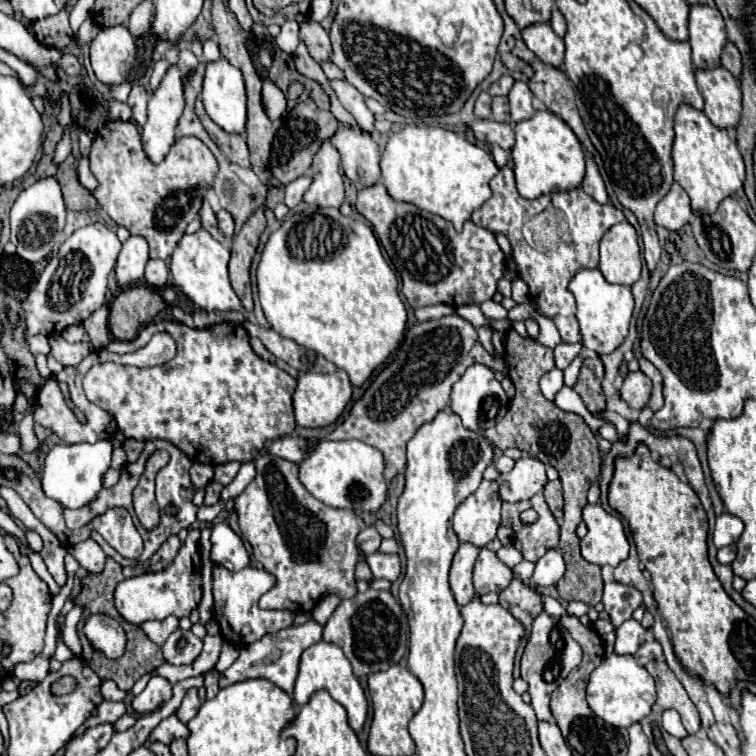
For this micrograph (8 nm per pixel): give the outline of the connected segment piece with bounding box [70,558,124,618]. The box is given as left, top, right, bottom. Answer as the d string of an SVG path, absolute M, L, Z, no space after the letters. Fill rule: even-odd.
M106 558L106 566L100 574L88 574L82 578L82 590L80 594L74 594L70 600L76 606L82 606L82 614L108 614L112 618L118 618L118 610L114 606L114 588L118 582L122 582L122 566L114 562L112 558Z

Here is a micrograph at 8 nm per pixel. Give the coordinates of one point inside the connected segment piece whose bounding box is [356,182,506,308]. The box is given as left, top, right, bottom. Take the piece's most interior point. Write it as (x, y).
(438, 265)

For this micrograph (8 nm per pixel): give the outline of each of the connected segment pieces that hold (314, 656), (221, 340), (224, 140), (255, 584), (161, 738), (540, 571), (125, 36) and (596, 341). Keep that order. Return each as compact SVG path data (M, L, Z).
M318 642L316 646L310 646L308 650L304 650L302 660L300 660L300 672L298 672L298 680L296 680L296 688L294 688L294 700L298 706L306 704L314 692L318 690L326 690L336 702L340 702L346 712L348 712L348 724L350 728L358 734L366 722L366 714L368 714L368 702L364 696L364 690L358 682L358 678L352 672L352 666L348 662L348 658L344 656L344 652L340 650L340 646L332 646L328 642Z
M164 320L160 324L148 324L144 326L138 336L130 342L110 342L106 348L110 352L132 352L146 344L146 332L168 332L176 342L176 356L162 364L152 368L136 368L136 366L124 366L114 362L94 364L86 376L84 376L84 392L90 402L100 406L102 410L110 412L118 428L126 434L126 438L134 440L154 440L164 438L178 446L192 462L202 462L210 466L218 466L224 462L250 462L256 458L256 454L264 448L266 440L276 440L282 436L288 436L294 432L296 422L292 414L292 394L296 390L296 380L280 370L278 366L262 360L248 344L248 332L242 324L222 322L214 324L210 328L198 330L188 328L186 324Z
M196 100L196 114L202 122L202 126L206 128L206 132L210 134L210 138L218 144L218 148L226 154L226 158L242 168L250 168L250 158L248 158L248 146L246 146L246 138L240 134L224 134L224 130L220 130L206 114L202 100Z
M214 564L212 578L214 578L214 586L212 586L214 618L220 624L220 632L222 632L226 642L230 642L234 646L248 646L256 638L262 638L264 634L288 628L294 622L294 612L288 612L288 610L260 610L258 608L260 596L276 584L276 578L272 574L268 574L266 570L258 570L258 568L248 566L240 572L230 572L230 570L224 570L224 566Z
M172 714L172 716L164 718L164 720L152 730L150 740L158 740L158 742L170 744L170 742L176 740L176 738L188 738L188 734L190 734L188 726L182 724L176 714Z
M558 548L548 550L538 562L536 562L536 570L534 570L534 582L538 586L552 586L556 584L562 576L564 576L564 558L562 552Z
M126 26L102 28L90 42L90 60L100 82L122 84L136 60L134 36Z
M580 270L572 278L568 288L576 298L576 318L580 324L582 346L596 352L598 356L612 354L628 334L628 324L634 310L634 298L630 288L608 284L600 270Z

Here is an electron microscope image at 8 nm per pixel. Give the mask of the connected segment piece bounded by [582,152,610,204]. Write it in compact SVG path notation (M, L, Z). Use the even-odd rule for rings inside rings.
M586 152L586 178L582 182L582 190L586 194L590 194L600 204L608 204L610 202L606 186L604 186L604 180L602 180L602 176L598 172L598 166L596 166L592 154L588 154L588 152Z

